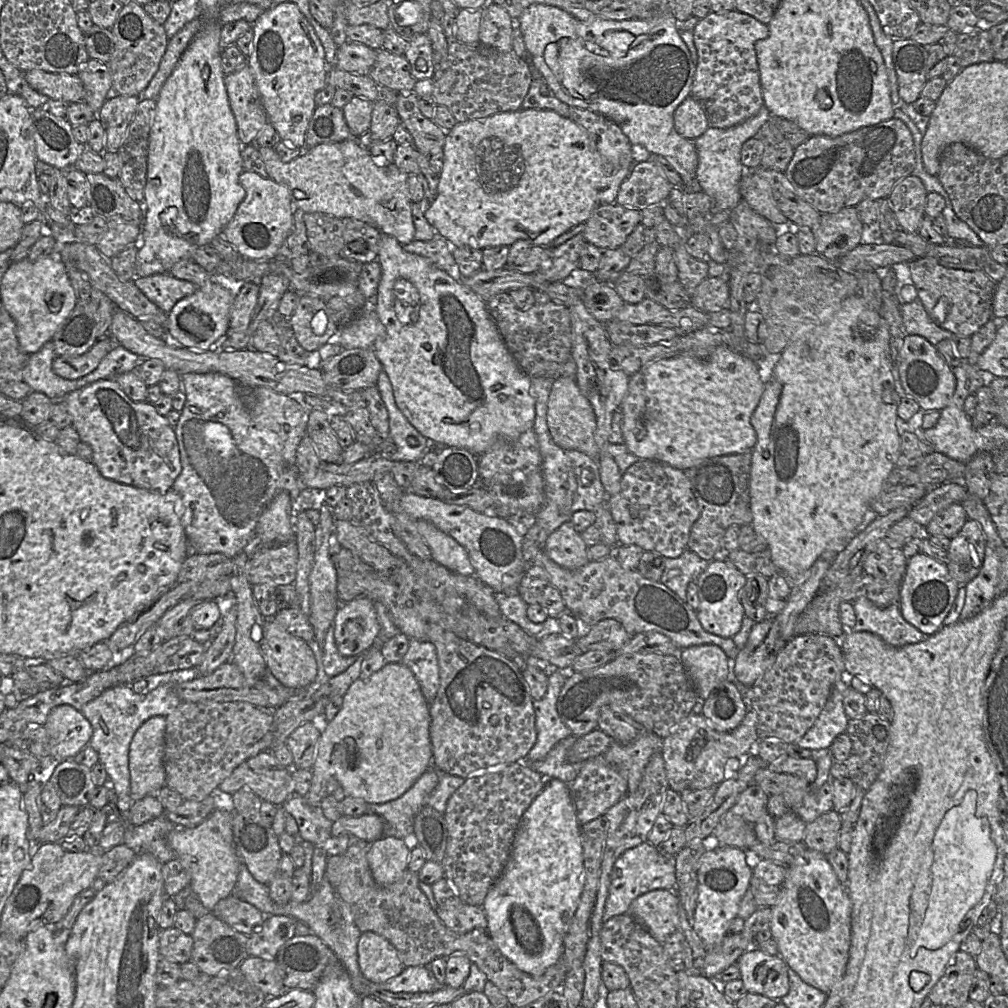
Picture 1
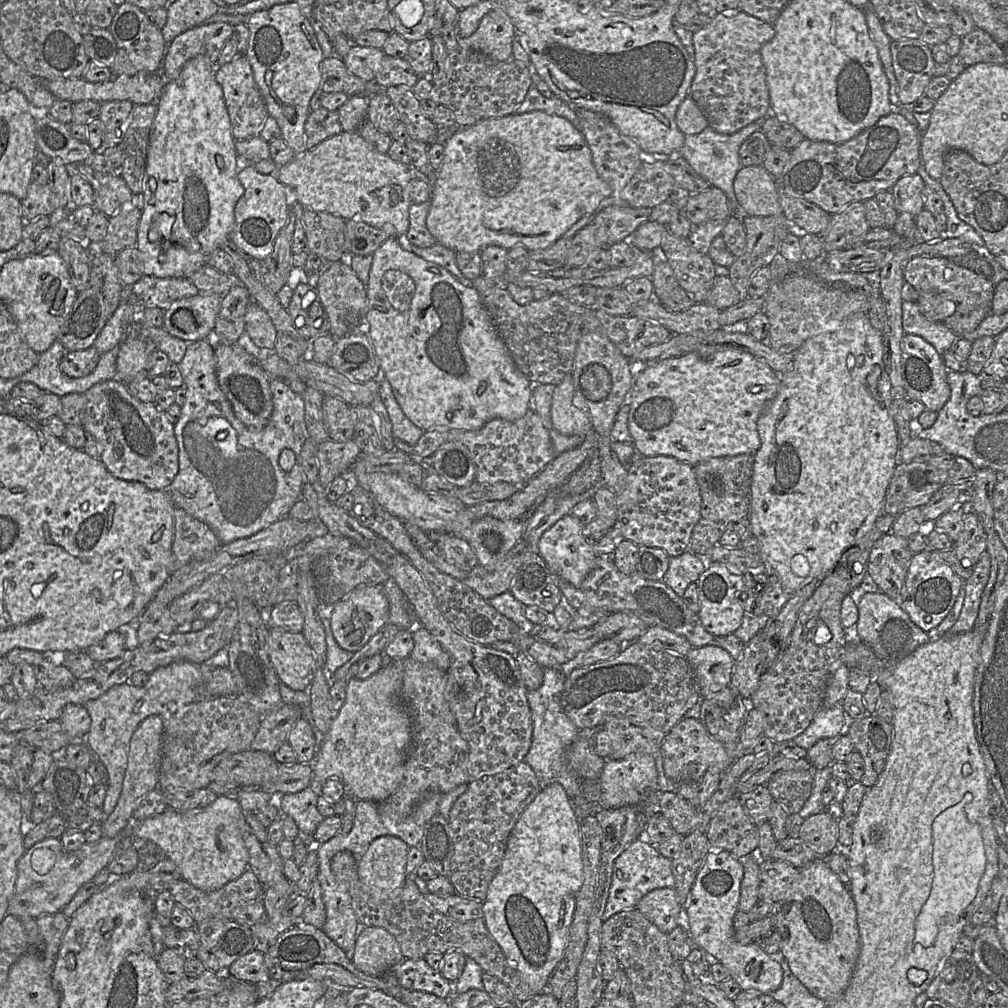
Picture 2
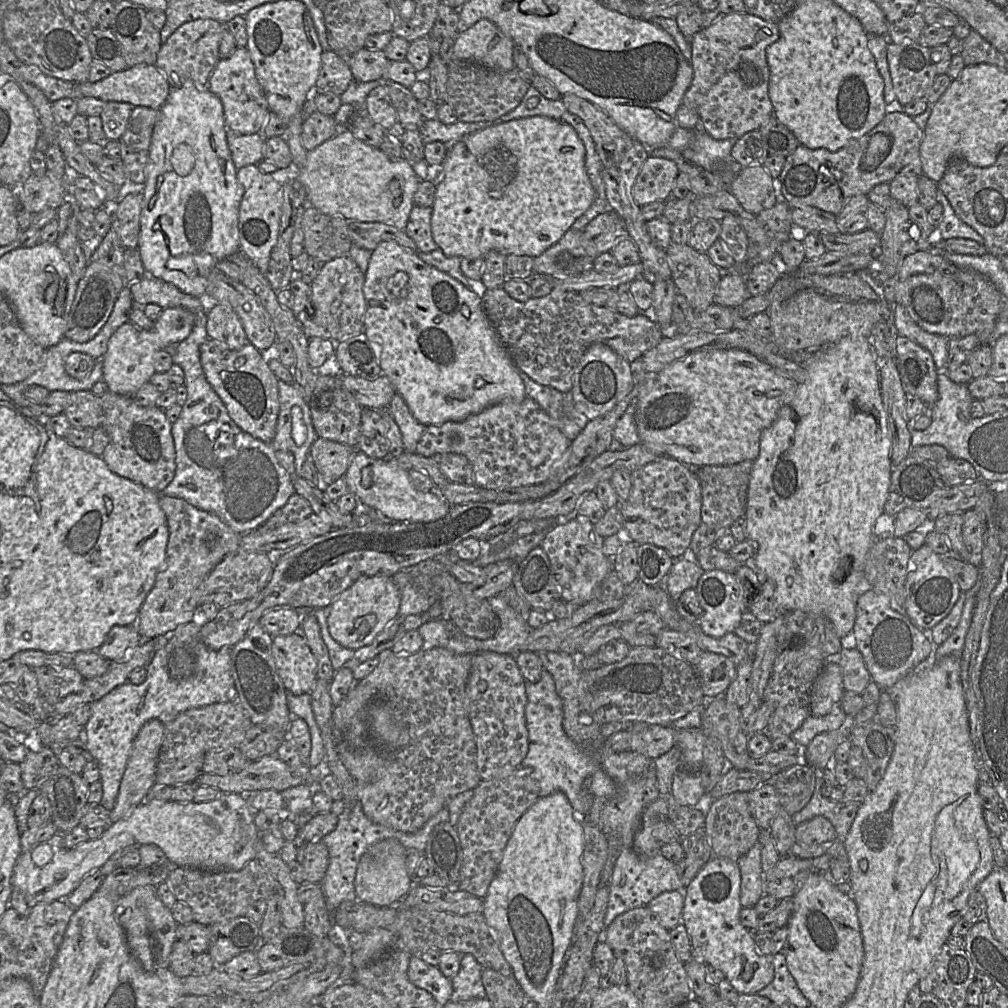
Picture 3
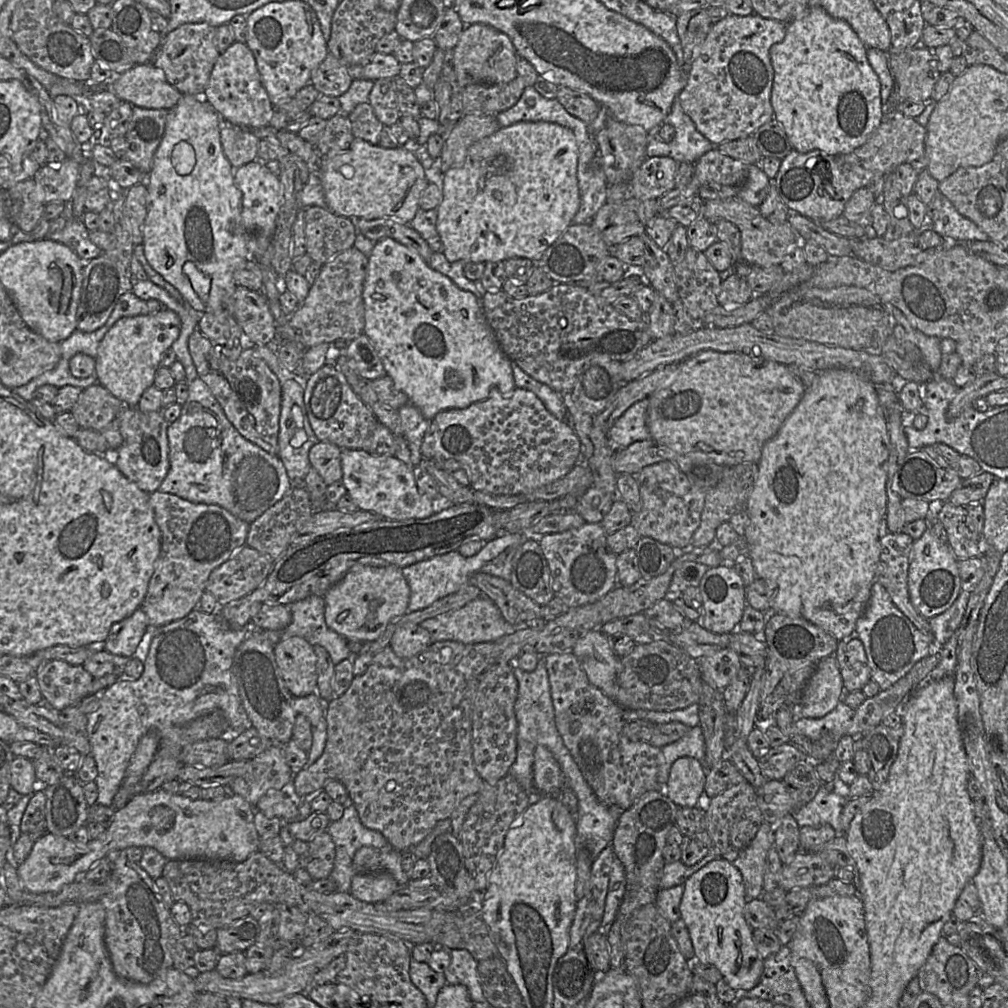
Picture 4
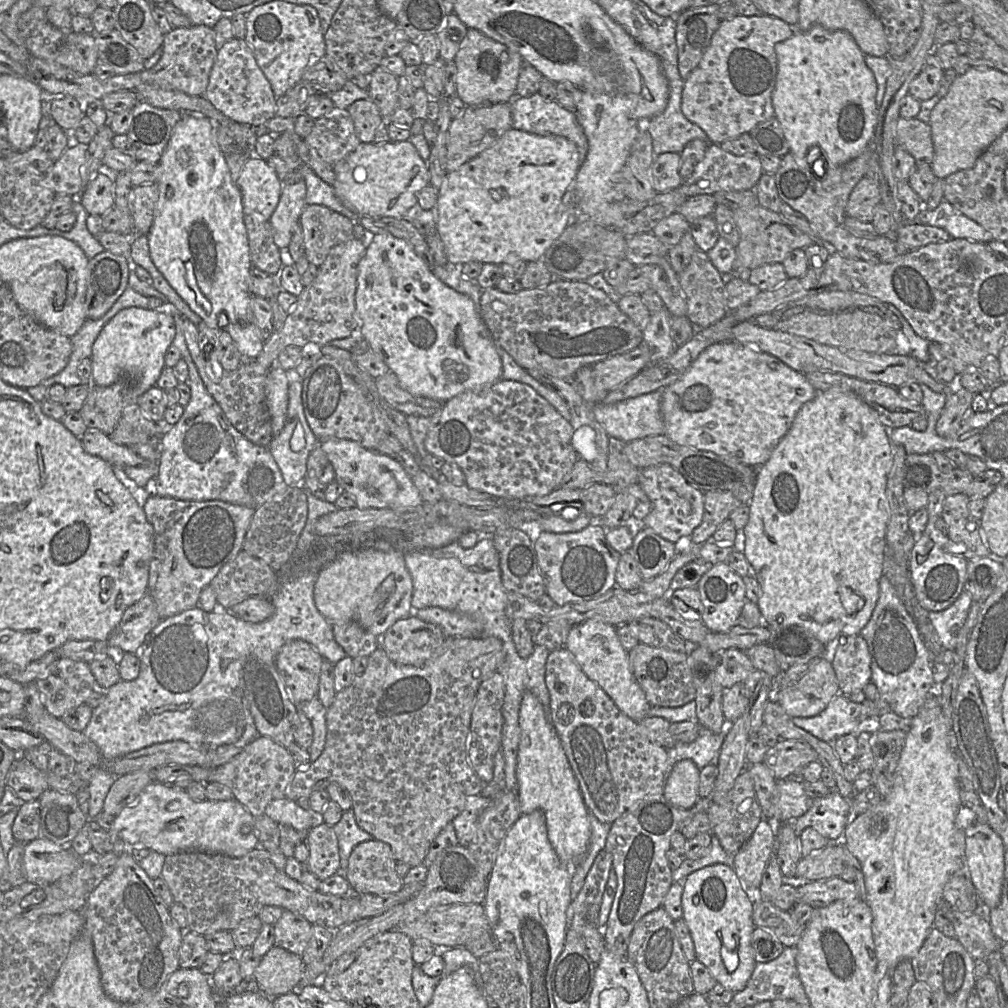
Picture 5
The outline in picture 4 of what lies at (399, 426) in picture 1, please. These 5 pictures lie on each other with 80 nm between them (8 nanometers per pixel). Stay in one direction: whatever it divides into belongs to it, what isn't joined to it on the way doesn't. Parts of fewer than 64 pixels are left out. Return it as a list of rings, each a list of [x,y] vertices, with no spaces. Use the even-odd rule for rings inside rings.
[[[407,403],[398,409],[398,414],[401,420],[403,437],[410,450],[411,462],[414,466],[418,466],[423,459],[420,448],[424,434],[430,426],[430,421],[425,419],[411,403]]]

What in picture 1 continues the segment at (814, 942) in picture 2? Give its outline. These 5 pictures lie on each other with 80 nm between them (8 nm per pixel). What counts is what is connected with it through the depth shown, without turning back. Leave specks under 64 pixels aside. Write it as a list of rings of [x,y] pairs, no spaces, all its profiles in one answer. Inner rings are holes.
[[[807,849],[802,858],[787,866],[787,874],[775,905],[771,907],[770,929],[776,941],[778,955],[807,984],[828,994],[843,978],[849,959],[851,944],[852,902],[839,882],[826,856]]]

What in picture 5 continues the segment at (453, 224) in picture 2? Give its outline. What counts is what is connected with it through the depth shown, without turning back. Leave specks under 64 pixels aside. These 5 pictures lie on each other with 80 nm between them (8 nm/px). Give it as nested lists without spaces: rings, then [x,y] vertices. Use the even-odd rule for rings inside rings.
[[[509,129],[490,148],[486,149],[473,159],[463,164],[458,170],[449,172],[439,189],[436,210],[436,231],[444,243],[448,262],[452,264],[465,264],[480,262],[501,265],[518,261],[534,262],[540,258],[554,243],[564,230],[575,223],[577,215],[577,192],[575,188],[576,175],[580,167],[578,148],[572,141],[562,136],[539,136],[522,130]]]

